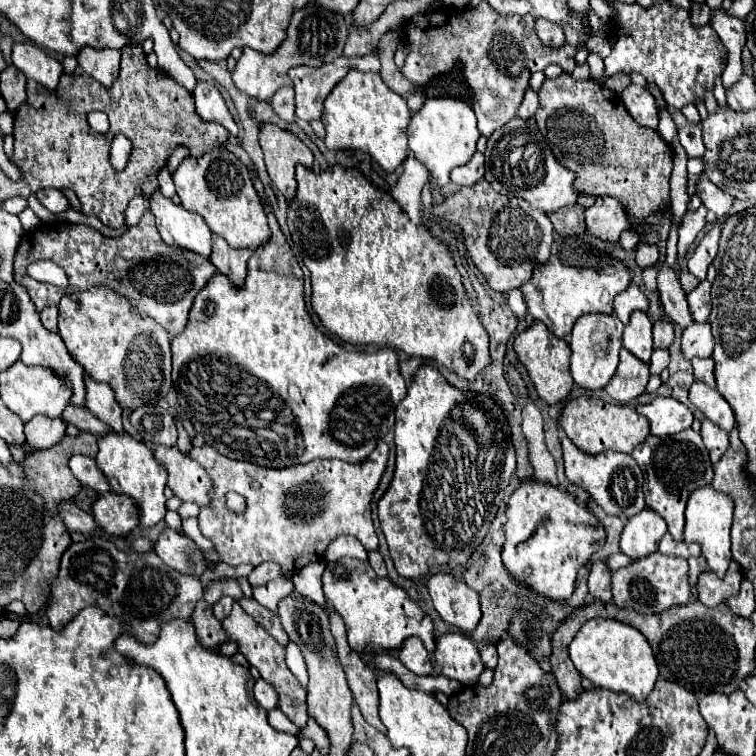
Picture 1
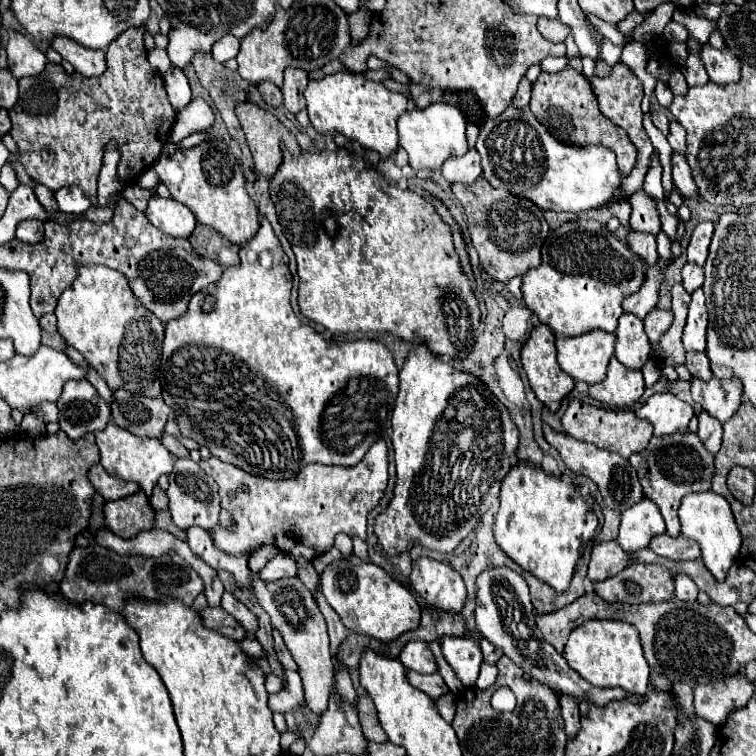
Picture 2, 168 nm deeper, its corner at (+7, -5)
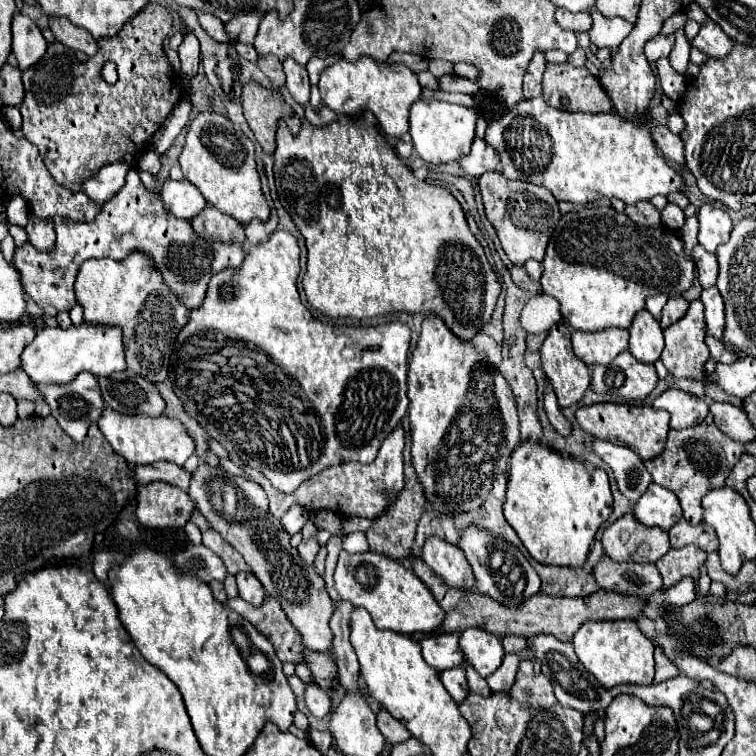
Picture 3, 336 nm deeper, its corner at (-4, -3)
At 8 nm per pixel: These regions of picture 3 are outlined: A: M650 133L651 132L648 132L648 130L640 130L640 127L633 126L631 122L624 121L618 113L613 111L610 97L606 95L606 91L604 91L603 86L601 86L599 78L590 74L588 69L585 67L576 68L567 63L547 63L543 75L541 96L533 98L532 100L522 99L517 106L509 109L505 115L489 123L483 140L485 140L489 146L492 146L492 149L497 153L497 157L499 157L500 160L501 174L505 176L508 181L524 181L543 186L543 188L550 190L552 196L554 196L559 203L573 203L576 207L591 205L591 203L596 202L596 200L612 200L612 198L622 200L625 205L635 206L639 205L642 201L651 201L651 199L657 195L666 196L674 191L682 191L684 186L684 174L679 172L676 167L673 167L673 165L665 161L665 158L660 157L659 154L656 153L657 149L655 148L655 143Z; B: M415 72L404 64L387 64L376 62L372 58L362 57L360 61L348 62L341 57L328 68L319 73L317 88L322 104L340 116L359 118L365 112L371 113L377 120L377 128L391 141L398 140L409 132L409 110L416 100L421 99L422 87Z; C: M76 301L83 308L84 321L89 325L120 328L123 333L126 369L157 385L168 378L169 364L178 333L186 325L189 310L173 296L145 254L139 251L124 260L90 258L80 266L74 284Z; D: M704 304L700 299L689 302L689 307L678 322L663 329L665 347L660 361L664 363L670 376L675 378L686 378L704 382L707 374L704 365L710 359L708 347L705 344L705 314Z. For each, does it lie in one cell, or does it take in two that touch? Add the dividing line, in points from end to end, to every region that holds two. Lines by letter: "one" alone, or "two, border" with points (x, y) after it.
A: two, border (541, 94), (549, 105), (564, 111), (586, 113), (612, 112)
B: one
C: one
D: one

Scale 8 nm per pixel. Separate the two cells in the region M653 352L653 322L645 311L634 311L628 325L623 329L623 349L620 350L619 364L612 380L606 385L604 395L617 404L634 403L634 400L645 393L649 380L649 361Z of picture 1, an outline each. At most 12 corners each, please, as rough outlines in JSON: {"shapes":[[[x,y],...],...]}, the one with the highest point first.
{"shapes":[[[634,311],[623,329],[623,348],[649,364],[653,322]],[[623,348],[603,393],[617,404],[645,393],[649,364]]]}

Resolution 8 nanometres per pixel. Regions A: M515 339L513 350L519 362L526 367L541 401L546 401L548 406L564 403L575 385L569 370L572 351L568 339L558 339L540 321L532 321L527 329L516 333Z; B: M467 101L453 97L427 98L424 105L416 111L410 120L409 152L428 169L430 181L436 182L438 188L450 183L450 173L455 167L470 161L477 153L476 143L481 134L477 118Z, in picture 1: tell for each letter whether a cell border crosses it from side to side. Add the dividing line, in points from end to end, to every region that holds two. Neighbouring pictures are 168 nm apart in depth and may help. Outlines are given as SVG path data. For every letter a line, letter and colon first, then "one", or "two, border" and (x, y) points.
A: one
B: one

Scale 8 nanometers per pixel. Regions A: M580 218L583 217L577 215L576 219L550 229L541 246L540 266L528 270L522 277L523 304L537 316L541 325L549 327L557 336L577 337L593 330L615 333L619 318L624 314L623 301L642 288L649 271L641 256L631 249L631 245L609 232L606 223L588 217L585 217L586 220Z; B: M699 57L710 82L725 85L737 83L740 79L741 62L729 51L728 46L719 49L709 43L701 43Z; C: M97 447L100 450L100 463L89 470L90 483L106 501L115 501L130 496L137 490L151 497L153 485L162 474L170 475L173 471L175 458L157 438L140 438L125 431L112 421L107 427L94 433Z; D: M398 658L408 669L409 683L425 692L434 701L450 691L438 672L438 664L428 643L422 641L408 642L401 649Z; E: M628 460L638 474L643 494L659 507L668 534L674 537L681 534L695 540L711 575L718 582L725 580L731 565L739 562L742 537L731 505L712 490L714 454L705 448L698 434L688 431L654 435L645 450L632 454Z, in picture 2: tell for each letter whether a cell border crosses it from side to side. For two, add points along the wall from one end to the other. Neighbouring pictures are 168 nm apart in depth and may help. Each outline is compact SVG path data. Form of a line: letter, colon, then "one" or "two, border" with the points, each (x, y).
A: one
B: one
C: two, border (101, 463), (102, 467), (110, 474), (135, 482), (140, 489)
D: two, border (408, 670), (412, 669), (420, 673), (433, 673), (437, 671)
E: two, border (711, 489), (687, 493), (681, 499), (677, 511), (680, 533)

